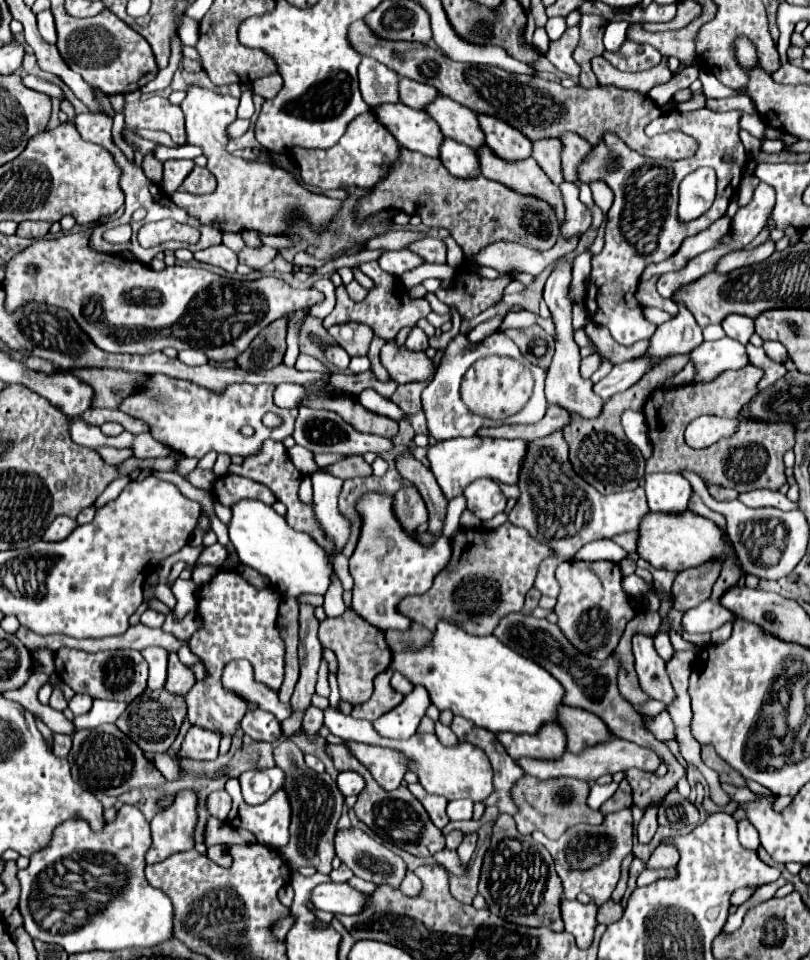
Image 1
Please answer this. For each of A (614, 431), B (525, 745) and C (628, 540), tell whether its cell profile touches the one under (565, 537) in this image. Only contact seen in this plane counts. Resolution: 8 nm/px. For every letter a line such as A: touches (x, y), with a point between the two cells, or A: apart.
A: touches (583, 478)
B: apart
C: touches (623, 532)

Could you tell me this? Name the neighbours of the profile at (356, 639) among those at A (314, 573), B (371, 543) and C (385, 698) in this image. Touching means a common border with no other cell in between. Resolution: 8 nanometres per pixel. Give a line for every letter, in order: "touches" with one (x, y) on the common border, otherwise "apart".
A: apart
B: touches (366, 621)
C: touches (372, 687)

